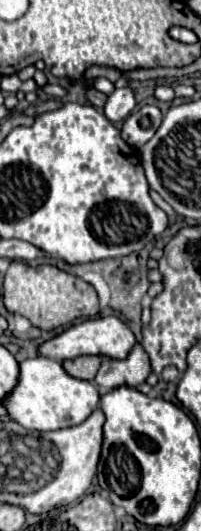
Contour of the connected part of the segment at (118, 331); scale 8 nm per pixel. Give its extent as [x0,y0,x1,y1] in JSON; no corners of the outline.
[38,315,136,361]

